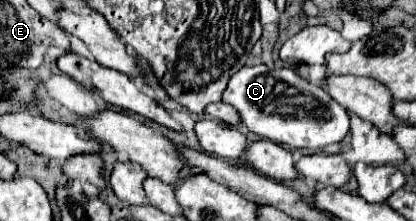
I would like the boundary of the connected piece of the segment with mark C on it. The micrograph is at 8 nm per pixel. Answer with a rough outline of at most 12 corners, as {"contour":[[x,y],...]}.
{"contour":[[244,66],[222,100],[250,132],[320,150],[346,108],[290,68]]}

